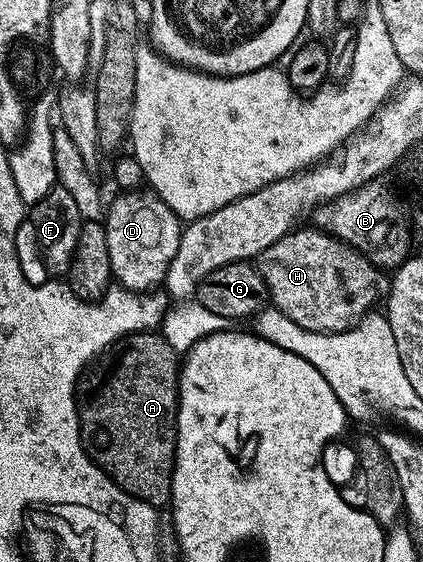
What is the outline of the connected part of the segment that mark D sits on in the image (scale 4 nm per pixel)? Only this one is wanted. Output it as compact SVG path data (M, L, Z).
M129 190L118 197L106 211L110 241L110 261L115 282L125 291L152 293L165 282L182 234L182 221L151 190Z

